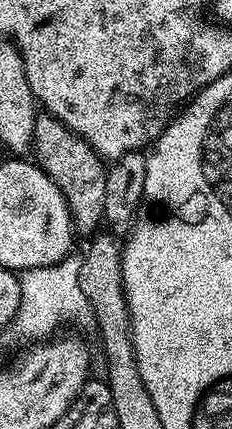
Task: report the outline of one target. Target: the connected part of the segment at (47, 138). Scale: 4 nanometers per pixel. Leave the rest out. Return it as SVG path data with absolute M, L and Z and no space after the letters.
M49 114L39 115L34 131L33 159L39 168L44 169L48 178L56 182L58 189L64 194L64 198L70 207L70 217L74 220L74 231L79 237L86 238L97 233L104 224L104 182L108 171L98 151L82 136L78 136L68 126L61 124L58 119Z

